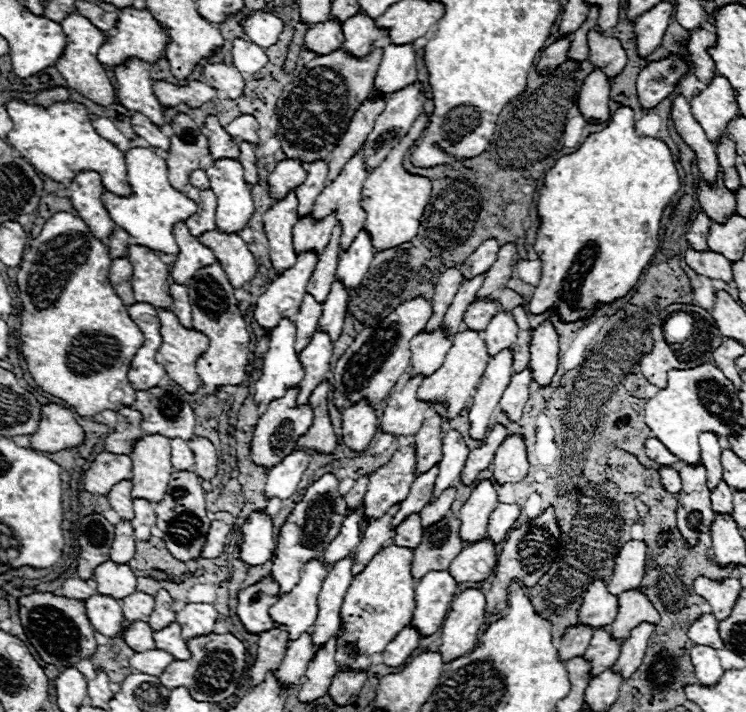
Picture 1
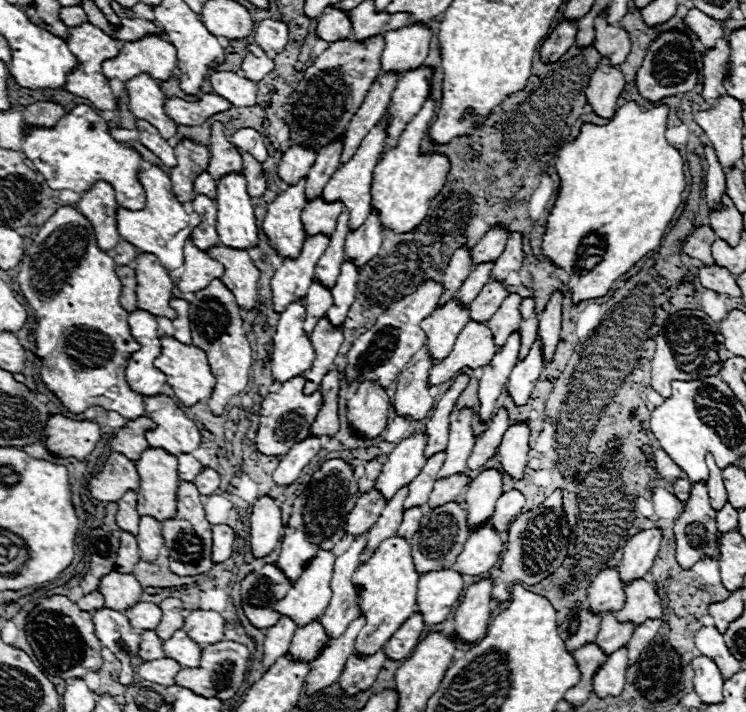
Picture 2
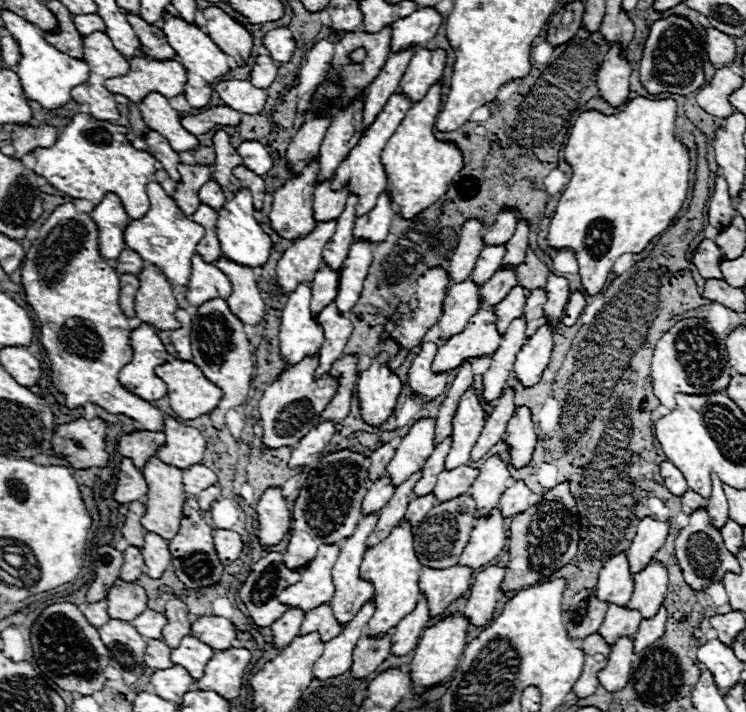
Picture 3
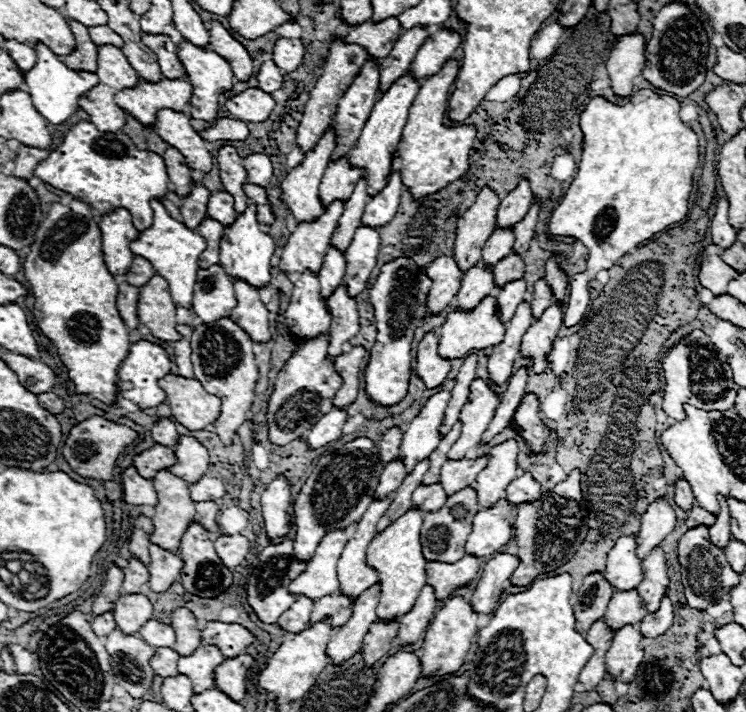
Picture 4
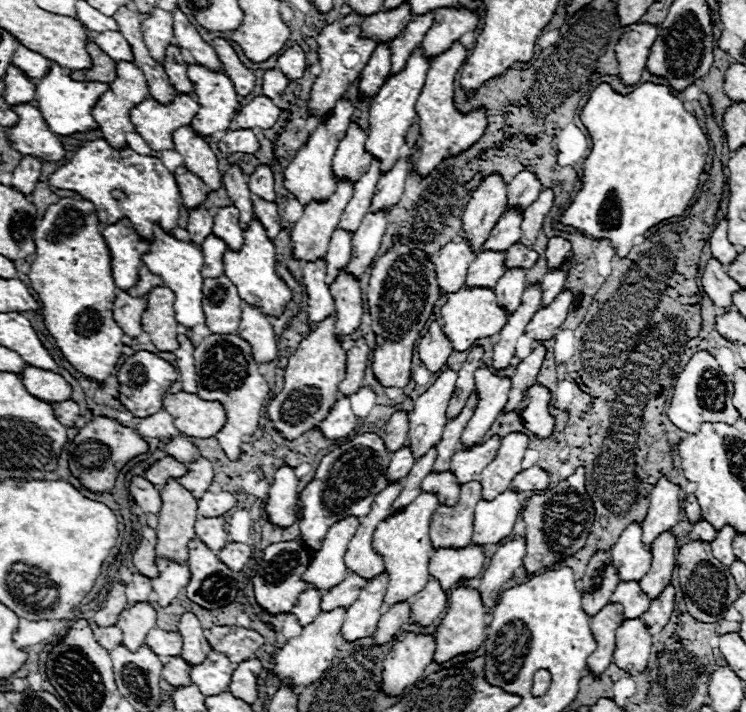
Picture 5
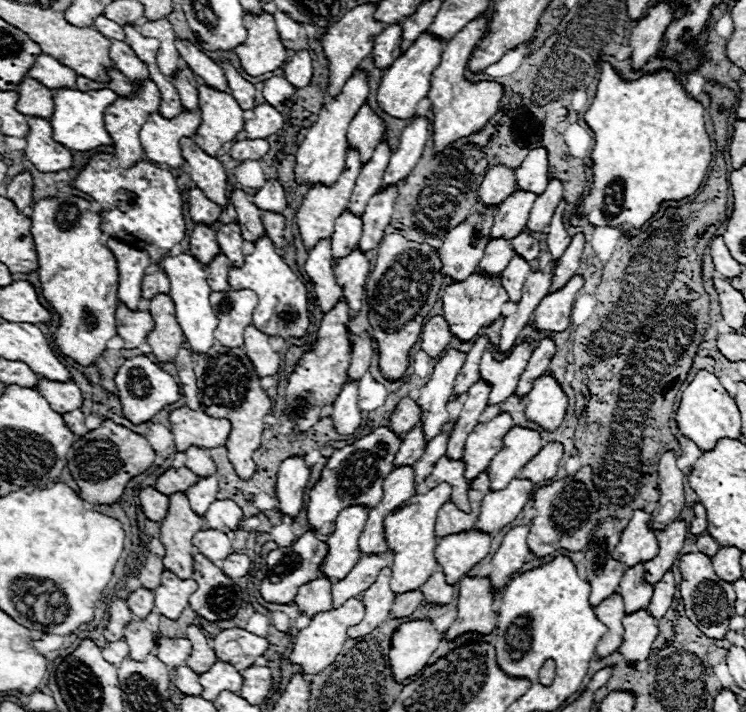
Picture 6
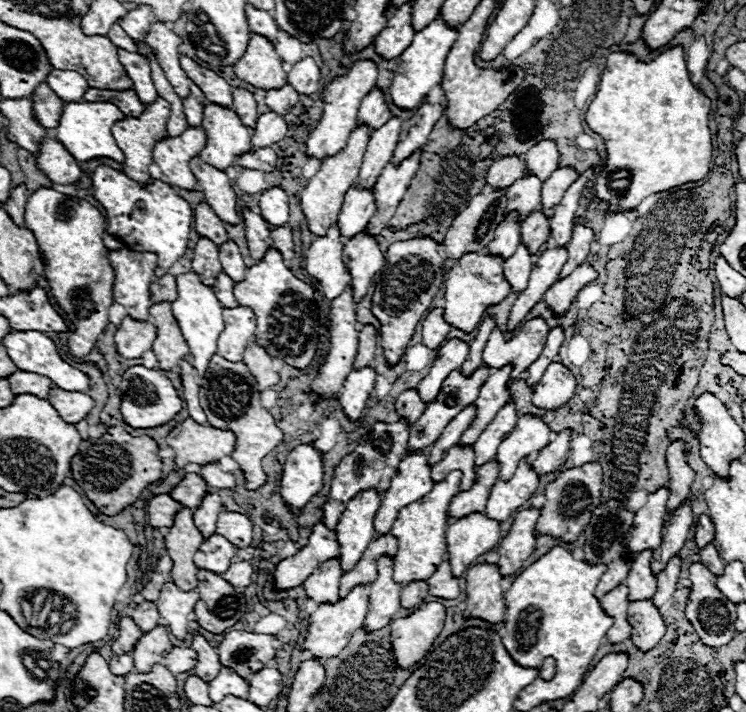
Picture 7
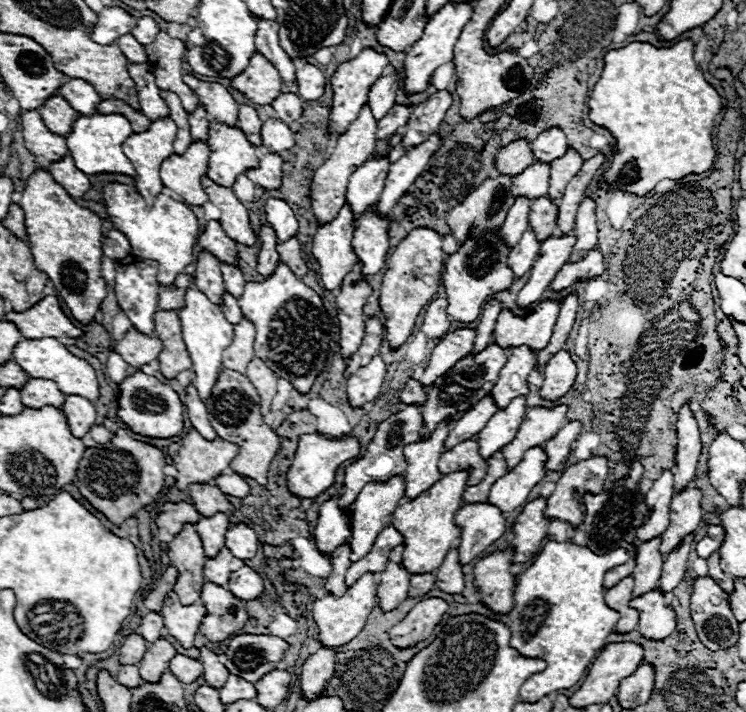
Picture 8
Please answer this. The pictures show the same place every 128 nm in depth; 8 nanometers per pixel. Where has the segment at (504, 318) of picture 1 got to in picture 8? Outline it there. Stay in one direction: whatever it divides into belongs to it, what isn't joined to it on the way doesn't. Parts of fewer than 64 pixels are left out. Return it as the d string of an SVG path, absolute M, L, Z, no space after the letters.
M528 228L520 242L510 250L508 254L508 262L510 262L510 270L514 270L514 276L516 278L522 278L534 264L536 256L538 256L538 250L540 250L540 242L536 240L534 232Z

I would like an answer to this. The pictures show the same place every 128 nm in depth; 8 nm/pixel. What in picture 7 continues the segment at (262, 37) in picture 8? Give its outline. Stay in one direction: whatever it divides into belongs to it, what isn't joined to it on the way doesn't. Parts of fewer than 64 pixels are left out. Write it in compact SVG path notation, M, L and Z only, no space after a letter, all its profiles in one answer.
M246 2L246 18L250 22L250 30L266 36L272 44L276 44L276 22L266 10L258 10Z

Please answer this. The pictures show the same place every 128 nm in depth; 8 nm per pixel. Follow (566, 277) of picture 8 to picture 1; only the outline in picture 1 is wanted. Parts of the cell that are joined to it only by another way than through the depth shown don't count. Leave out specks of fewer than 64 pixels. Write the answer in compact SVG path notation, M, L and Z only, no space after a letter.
M530 368L522 370L520 374L514 374L510 384L506 386L502 398L500 398L500 410L512 420L518 422L522 416L522 408L530 396L530 386L532 386L532 374Z

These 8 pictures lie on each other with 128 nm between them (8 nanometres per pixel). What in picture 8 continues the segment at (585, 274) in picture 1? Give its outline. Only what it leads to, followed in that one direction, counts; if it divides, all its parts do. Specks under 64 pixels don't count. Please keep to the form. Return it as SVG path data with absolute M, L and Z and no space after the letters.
M680 40L670 48L654 48L644 42L632 42L620 50L610 50L604 56L604 70L588 100L590 120L606 128L614 136L618 148L602 176L604 182L608 182L614 190L646 196L660 180L680 180L688 174L702 174L710 170L716 156L712 126L720 108L722 102L718 92L704 80L694 62L692 40Z

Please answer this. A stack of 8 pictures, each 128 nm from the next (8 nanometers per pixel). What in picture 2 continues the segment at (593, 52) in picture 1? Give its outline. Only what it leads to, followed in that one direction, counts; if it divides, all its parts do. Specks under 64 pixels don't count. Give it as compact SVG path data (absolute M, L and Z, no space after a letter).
M602 12L594 22L594 48L608 58L612 66L620 66L630 54L630 38L622 28L610 26L606 22L606 12Z

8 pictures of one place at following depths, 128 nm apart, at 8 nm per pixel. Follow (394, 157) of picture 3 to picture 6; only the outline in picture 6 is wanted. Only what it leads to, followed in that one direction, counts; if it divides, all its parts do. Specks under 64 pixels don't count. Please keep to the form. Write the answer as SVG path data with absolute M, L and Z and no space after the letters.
M484 14L476 20L472 20L468 26L464 26L452 40L444 44L444 52L440 58L438 68L434 70L430 78L430 90L428 100L432 104L432 136L434 136L434 150L446 150L450 144L454 144L460 138L468 138L476 132L480 132L486 122L492 118L492 114L498 110L500 98L502 98L502 86L496 82L478 82L470 84L464 78L466 64L480 42L480 38L486 34L488 22Z

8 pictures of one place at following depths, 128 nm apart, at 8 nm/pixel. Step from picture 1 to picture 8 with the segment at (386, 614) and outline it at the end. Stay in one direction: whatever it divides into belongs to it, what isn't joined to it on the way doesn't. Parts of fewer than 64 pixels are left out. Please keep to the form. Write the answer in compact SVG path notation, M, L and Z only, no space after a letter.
M452 472L442 476L432 488L422 492L418 498L398 506L394 510L392 526L404 536L404 552L402 552L402 564L410 574L432 574L440 568L442 560L446 558L448 550L458 546L460 530L454 526L456 510L462 506L462 492L466 490L468 472Z

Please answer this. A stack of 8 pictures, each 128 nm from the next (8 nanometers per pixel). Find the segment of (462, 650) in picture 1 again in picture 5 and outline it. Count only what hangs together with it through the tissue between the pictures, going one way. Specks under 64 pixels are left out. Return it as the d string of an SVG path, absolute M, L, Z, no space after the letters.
M524 538L506 542L496 550L488 568L482 572L482 584L478 588L486 608L494 608L498 604L502 586L512 578L514 570L522 566L524 554L526 554Z

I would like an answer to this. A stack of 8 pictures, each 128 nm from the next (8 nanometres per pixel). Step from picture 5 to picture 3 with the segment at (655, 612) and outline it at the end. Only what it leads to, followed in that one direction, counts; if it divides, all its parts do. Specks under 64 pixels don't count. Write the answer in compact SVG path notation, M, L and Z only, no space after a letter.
M662 608L658 610L658 614L654 618L646 618L640 622L640 628L634 636L634 652L642 652L648 644L652 644L654 640L658 640L664 634L664 626L666 626L666 618L668 612Z

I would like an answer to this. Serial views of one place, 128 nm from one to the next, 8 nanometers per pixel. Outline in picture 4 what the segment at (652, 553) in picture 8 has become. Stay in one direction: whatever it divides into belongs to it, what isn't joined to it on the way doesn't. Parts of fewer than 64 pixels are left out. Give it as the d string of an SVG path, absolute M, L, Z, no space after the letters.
M636 590L630 592L614 592L612 600L608 602L608 610L606 610L606 626L612 626L612 630L620 630L626 624L638 624L642 622L642 618L646 616L646 604L644 600L638 596Z

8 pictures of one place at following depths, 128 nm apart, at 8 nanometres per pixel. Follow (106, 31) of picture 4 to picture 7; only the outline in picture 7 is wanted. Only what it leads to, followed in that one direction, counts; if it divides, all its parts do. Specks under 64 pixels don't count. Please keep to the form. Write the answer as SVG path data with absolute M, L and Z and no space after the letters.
M118 48L118 58L120 58L124 70L128 72L128 78L134 84L134 92L138 94L142 104L150 104L158 94L156 94L156 88L154 88L152 78L150 78L148 60L138 52L128 52L122 48Z

